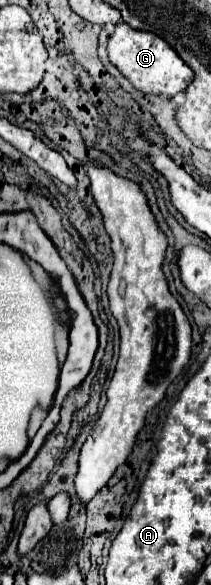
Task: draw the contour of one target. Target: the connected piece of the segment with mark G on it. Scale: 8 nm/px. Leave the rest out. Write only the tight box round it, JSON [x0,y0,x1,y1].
[108,23,192,97]

